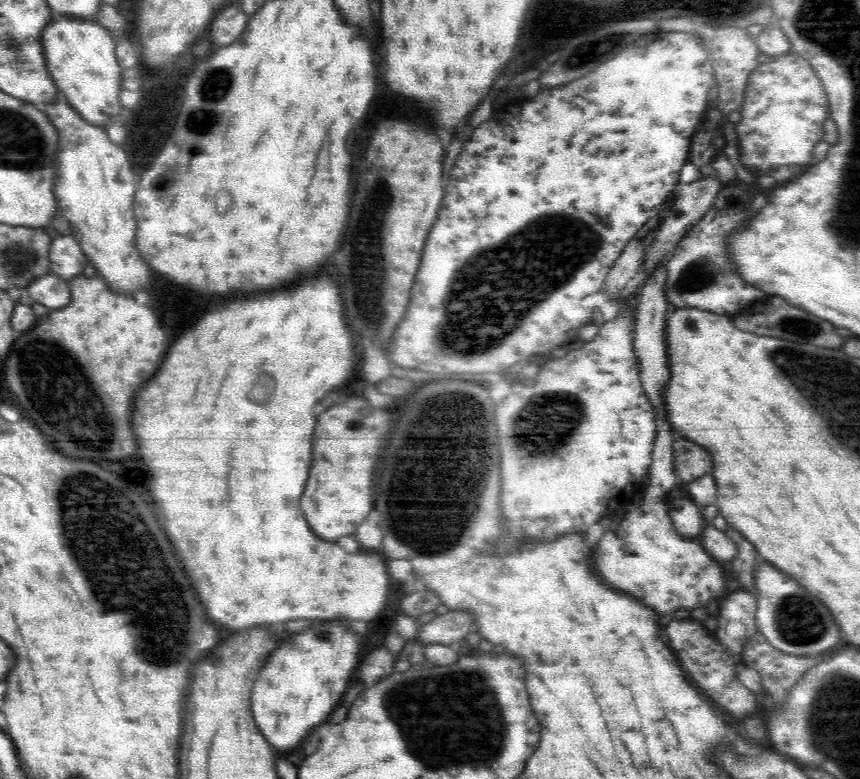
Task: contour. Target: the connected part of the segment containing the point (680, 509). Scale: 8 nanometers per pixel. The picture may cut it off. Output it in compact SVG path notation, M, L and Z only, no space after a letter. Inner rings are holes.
M687 495L675 496L669 505L670 519L682 537L698 536L706 528L702 507Z

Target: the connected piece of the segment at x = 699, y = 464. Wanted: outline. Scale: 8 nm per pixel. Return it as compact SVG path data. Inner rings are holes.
M690 440L674 442L675 473L681 482L689 482L712 472L712 456Z

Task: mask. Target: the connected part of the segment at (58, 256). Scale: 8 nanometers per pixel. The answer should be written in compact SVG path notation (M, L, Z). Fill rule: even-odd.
M72 236L54 238L48 248L48 259L51 272L67 280L82 275L89 263L80 243Z

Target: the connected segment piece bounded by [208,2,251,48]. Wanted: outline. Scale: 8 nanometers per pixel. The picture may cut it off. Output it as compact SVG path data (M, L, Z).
M234 2L226 10L221 10L220 14L214 18L214 22L210 26L212 30L208 34L214 48L226 47L236 42L242 36L242 32L246 30L250 17L251 15L242 11L238 2Z

